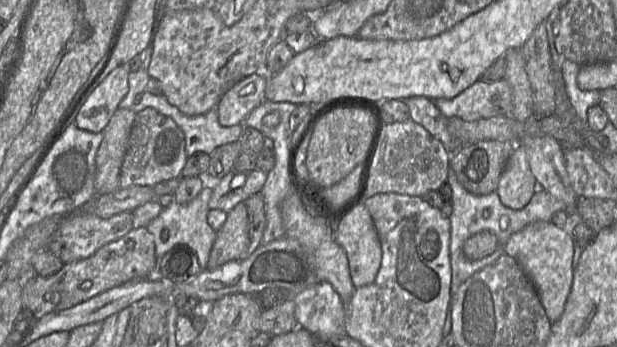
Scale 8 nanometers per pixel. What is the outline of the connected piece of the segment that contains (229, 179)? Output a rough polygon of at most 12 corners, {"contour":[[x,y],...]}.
{"contour":[[233,169],[213,185],[210,209],[228,213],[261,194],[267,174]]}

